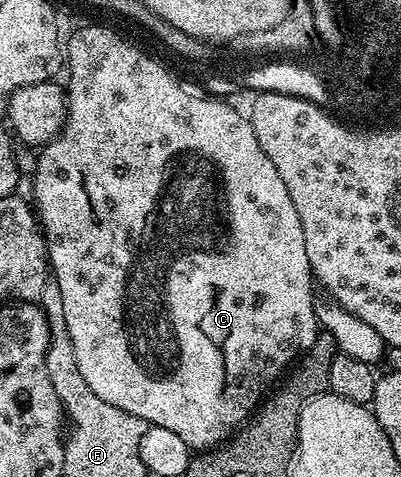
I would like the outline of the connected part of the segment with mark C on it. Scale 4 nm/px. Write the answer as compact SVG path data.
M84 26L81 30L73 32L72 39L68 42L66 97L68 114L64 118L64 127L60 129L55 138L49 140L39 151L40 159L36 162L36 175L32 178L32 190L36 193L34 209L46 235L50 274L54 279L55 289L62 296L62 316L66 316L66 332L70 332L70 340L74 344L74 360L78 360L78 372L82 372L82 380L86 380L86 384L90 384L94 393L101 400L106 400L106 404L114 404L114 408L122 408L122 412L130 412L130 416L138 416L149 426L170 428L170 432L182 436L189 451L204 452L209 448L219 447L229 435L239 431L253 417L254 411L261 405L265 395L277 385L281 375L299 359L300 355L310 348L310 344L314 344L318 333L316 302L314 297L312 298L314 279L310 260L306 256L306 240L302 232L302 220L298 216L298 208L294 208L294 200L290 200L290 192L286 188L286 184L282 184L282 176L278 176L278 168L274 168L270 156L266 156L266 152L262 152L262 144L258 144L258 136L254 136L252 123L245 115L243 118L234 107L227 106L226 103L228 102L219 97L203 96L204 98L199 98L198 95L191 94L166 67L159 66L150 55L143 54L136 46L131 46L122 35L115 34L108 26Z

